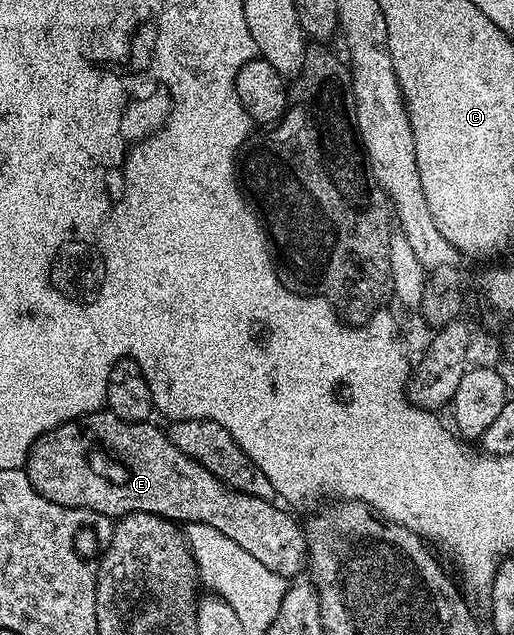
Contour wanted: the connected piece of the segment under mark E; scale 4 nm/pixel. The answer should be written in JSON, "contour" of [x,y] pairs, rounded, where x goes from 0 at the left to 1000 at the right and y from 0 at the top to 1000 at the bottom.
{"contour":[[[196,647],[193,650],[169,650],[152,663],[130,663],[111,672],[99,676],[97,680],[86,682],[62,699],[62,707],[54,713],[51,728],[51,743],[58,761],[74,773],[74,780],[82,780],[89,786],[97,786],[97,792],[113,792],[121,798],[144,798],[146,802],[173,802],[185,808],[204,808],[214,816],[232,817],[247,808],[298,808],[309,814],[319,814],[327,820],[344,824],[401,824],[409,830],[416,830],[424,836],[432,836],[432,843],[440,843],[440,849],[455,849],[455,855],[463,855],[463,861],[471,861],[471,868],[481,868],[484,874],[494,874],[494,880],[502,880],[502,887],[525,893],[525,899],[533,899],[541,906],[549,906],[554,912],[576,912],[586,901],[593,901],[599,887],[599,852],[591,847],[591,835],[586,822],[576,822],[558,800],[543,802],[535,787],[519,789],[518,786],[502,786],[494,780],[479,780],[471,773],[451,770],[446,764],[426,757],[422,751],[409,742],[401,742],[401,735],[393,735],[374,721],[364,720],[354,710],[346,710],[346,704],[339,704],[339,698],[327,690],[325,680],[317,674],[296,669],[288,663],[239,663],[222,655],[220,650]]]}

